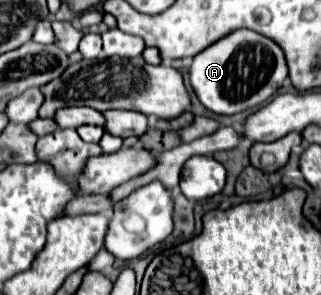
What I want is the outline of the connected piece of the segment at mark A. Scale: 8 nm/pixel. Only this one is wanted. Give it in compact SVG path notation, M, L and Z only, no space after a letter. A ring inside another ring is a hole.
M237 30L225 40L211 44L193 58L189 82L199 102L215 114L237 114L267 102L287 78L287 64L281 48L253 30Z

